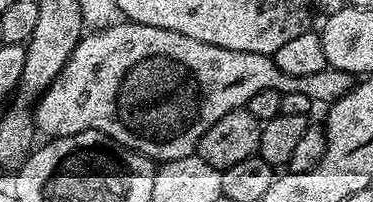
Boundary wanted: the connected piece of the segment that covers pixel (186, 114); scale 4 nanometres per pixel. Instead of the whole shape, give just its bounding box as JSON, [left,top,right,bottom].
[34,23,356,162]

